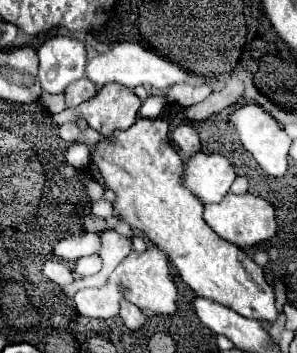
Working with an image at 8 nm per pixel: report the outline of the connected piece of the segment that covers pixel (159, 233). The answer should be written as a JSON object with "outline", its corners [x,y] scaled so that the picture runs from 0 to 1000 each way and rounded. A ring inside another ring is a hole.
{"outline":[[[461,337],[448,360],[428,371],[380,377],[380,394],[327,405],[327,428],[313,439],[313,462],[333,473],[340,501],[367,535],[394,547],[387,609],[414,609],[428,632],[468,654],[481,654],[502,683],[515,683],[542,711],[569,722],[582,751],[603,762],[616,796],[677,841],[717,847],[771,875],[798,881],[818,898],[865,909],[926,909],[939,881],[926,875],[919,813],[899,802],[886,759],[865,751],[815,705],[744,677],[690,626],[684,626],[684,575],[616,530],[616,456],[569,399],[569,354],[549,337]]]}

